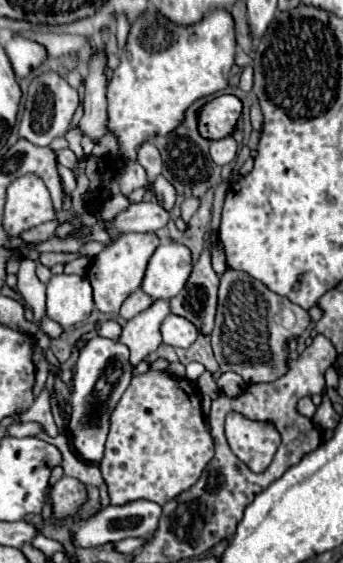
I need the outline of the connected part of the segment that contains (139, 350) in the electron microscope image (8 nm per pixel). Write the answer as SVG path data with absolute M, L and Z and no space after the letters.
M155 301L147 311L139 313L137 317L125 323L117 341L129 347L131 365L141 363L147 355L157 351L157 347L161 345L159 325L169 313L171 309L167 301Z

